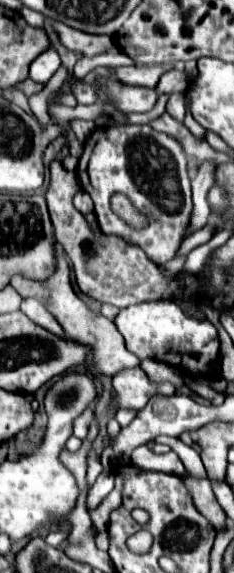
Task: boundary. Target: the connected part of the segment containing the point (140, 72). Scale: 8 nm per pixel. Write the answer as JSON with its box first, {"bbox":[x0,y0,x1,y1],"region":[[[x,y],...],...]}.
{"bbox":[115,64,173,90],"region":[[[173,64],[169,66],[127,66],[127,68],[117,68],[115,78],[127,86],[145,86],[145,88],[155,90],[161,74],[171,68]]]}

